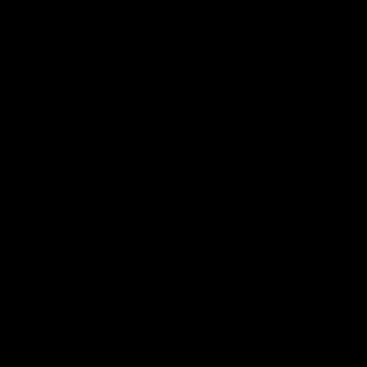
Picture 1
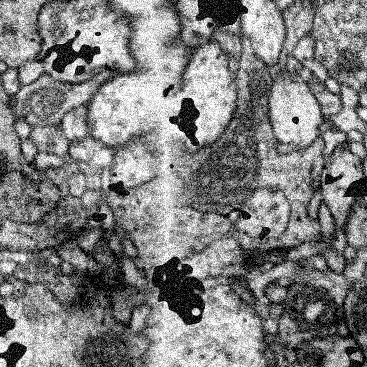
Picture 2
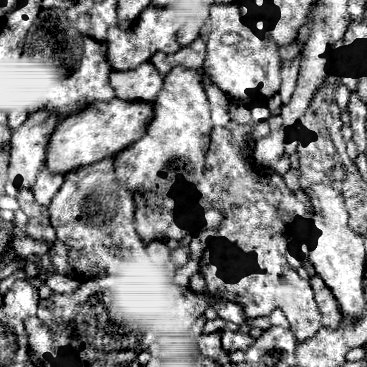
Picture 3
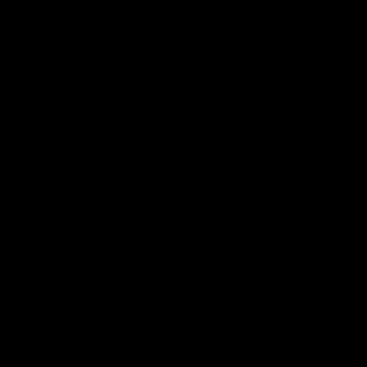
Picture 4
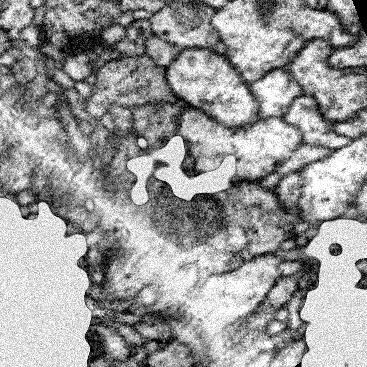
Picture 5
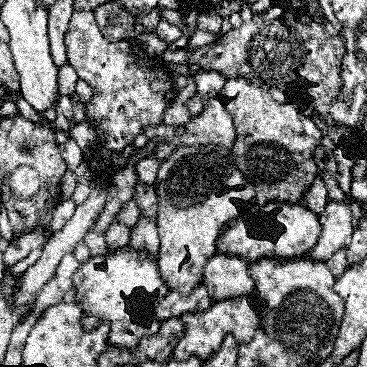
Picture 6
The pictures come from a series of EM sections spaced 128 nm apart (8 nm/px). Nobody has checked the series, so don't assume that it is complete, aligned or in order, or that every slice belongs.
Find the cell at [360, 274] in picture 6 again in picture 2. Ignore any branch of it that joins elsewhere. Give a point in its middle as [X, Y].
[7, 24]

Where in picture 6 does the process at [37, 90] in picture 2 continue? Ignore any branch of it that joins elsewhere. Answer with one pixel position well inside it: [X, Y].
[335, 221]

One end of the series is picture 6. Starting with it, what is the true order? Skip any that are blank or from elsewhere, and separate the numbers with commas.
6, 3, 5, 2

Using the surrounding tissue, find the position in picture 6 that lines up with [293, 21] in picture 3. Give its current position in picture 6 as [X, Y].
[52, 329]

